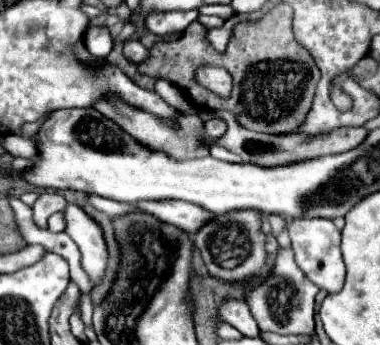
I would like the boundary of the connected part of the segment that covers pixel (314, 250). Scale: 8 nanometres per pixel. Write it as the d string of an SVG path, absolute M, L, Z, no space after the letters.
M327 218L291 220L289 234L295 252L295 262L305 272L305 276L319 288L325 288L327 292L339 292L345 282L345 264L341 260L341 250L339 250L341 230L333 224L333 220Z

